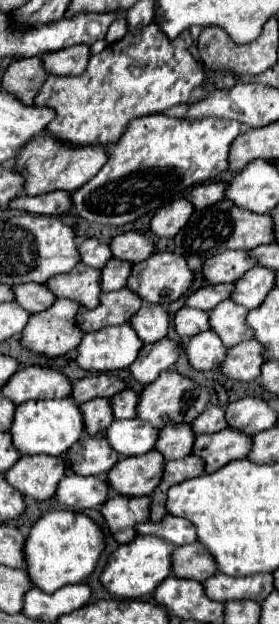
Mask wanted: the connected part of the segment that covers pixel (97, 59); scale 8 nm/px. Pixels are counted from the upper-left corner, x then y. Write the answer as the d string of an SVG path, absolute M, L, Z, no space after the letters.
M149 23L149 27L141 27L137 35L129 31L117 43L107 45L99 55L93 55L85 73L69 77L49 75L35 97L35 105L51 107L57 113L47 125L47 131L75 147L111 147L121 139L125 123L141 115L161 113L177 103L187 103L193 89L205 81L201 63L197 63L189 51L191 45L191 31L185 31L185 35L177 39L165 39L165 35L157 31L157 23Z

